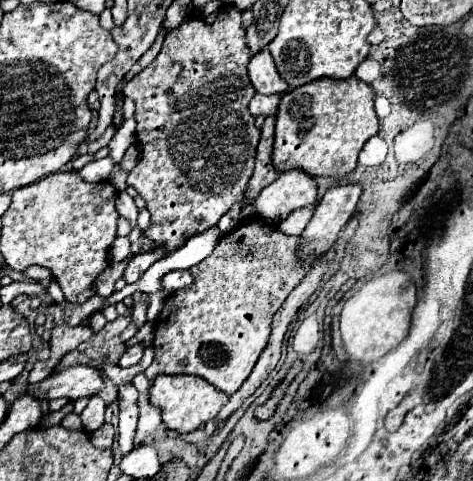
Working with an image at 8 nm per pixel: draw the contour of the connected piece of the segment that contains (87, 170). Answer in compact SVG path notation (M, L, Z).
M104 157L104 159L88 163L84 169L80 169L80 177L84 181L108 181L112 167L114 167L112 159Z

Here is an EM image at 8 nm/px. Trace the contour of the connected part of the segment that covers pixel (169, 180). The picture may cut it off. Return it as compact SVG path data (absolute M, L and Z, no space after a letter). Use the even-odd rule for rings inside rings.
M222 5L214 25L206 25L202 19L190 17L178 29L170 31L166 35L164 43L162 43L162 49L160 49L158 57L144 71L140 71L132 81L128 81L124 85L124 95L134 99L134 103L136 103L136 121L138 121L136 139L138 139L138 145L142 149L142 157L140 157L138 165L128 175L128 185L136 187L138 195L144 197L146 209L150 211L150 225L144 231L144 235L152 241L152 249L158 249L158 245L166 245L164 255L168 255L172 249L182 247L188 237L194 237L194 235L214 227L220 221L220 217L226 215L232 209L234 203L244 199L246 183L248 183L248 179L254 171L254 155L256 155L256 145L258 145L258 139L260 139L260 129L256 129L254 117L248 113L248 103L256 93L250 79L248 79L248 61L250 61L250 53L248 53L248 47L246 47L246 41L244 41L242 13L234 5Z

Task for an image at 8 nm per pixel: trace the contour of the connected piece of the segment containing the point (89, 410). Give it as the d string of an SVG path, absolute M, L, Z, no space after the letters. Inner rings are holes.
M98 395L90 397L88 405L80 414L82 426L86 431L95 431L104 424L106 407L106 403Z

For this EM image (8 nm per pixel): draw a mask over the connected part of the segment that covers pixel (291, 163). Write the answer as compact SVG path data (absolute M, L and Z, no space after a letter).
M354 75L344 81L320 79L286 93L278 107L276 117L276 139L272 151L272 163L278 171L300 169L312 177L332 177L342 179L352 173L358 165L358 153L364 143L378 133L378 117L374 111L374 91L364 81L358 81Z

